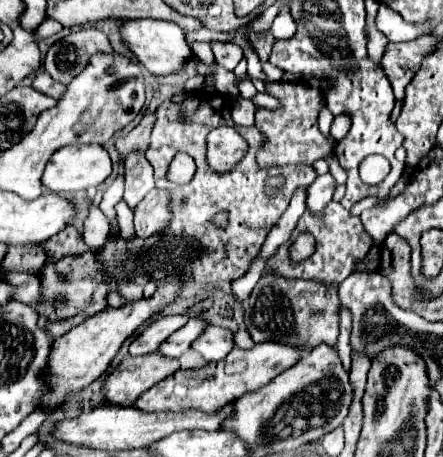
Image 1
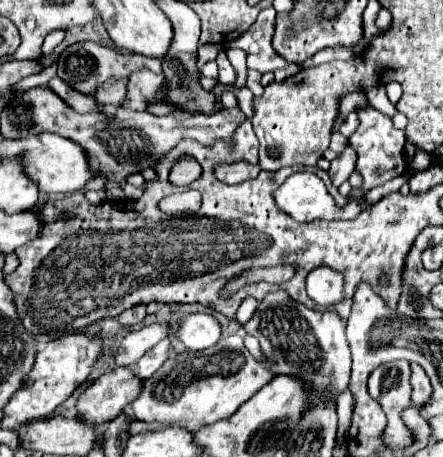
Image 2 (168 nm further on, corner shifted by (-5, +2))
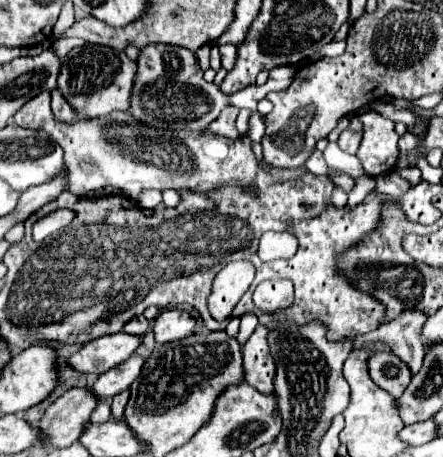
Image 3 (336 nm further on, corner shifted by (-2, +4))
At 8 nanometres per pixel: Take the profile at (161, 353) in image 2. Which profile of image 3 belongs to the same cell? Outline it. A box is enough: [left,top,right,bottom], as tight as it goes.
[90,354,146,400]

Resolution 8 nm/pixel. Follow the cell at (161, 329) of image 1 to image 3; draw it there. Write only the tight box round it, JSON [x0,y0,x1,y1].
[70,332,142,374]

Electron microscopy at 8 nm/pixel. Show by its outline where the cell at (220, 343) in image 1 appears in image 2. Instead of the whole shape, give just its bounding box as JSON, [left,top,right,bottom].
[173,312,221,350]

